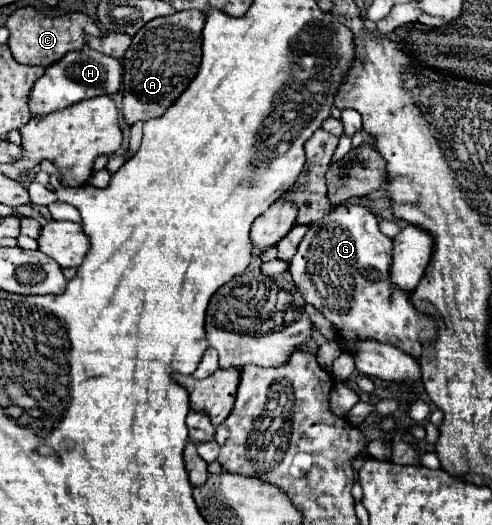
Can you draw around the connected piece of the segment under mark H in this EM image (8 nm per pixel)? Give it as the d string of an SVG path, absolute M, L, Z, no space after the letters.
M80 49L80 51L70 51L64 55L64 59L56 61L54 65L46 67L44 75L34 83L28 99L28 107L32 117L46 117L54 111L62 111L82 99L106 95L106 93L116 93L122 81L122 65L118 59L102 55L92 49Z

